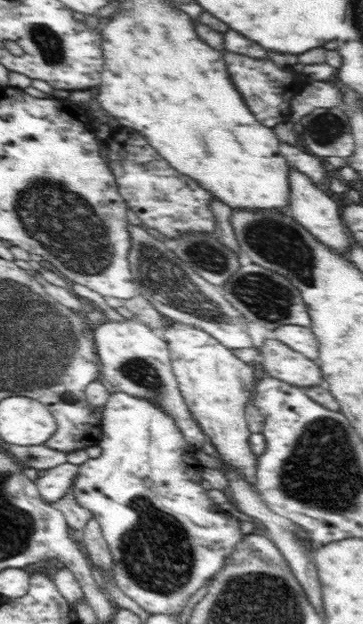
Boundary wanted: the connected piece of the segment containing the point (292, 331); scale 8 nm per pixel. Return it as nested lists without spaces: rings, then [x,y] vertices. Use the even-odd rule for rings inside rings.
[[[283,325],[275,327],[273,330],[275,340],[280,340],[283,344],[293,350],[300,352],[310,360],[318,360],[318,342],[314,332],[310,327],[299,325]]]

